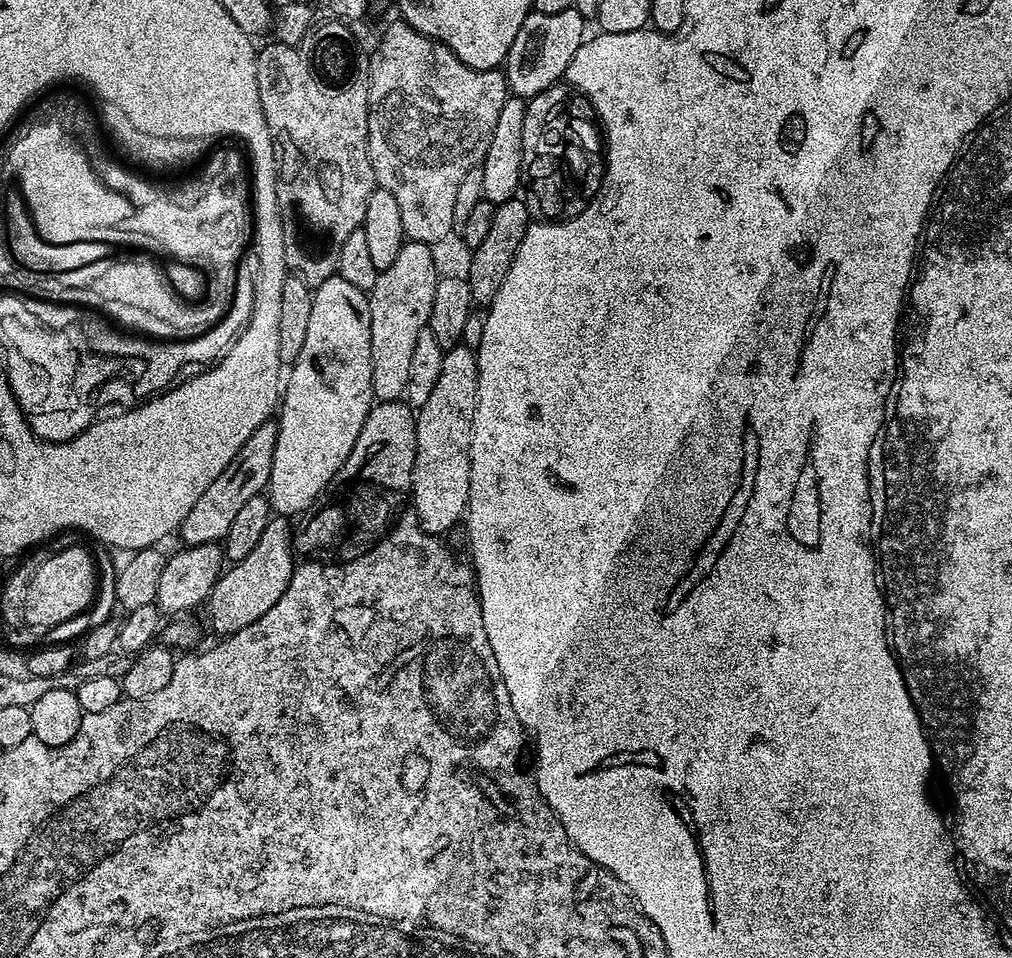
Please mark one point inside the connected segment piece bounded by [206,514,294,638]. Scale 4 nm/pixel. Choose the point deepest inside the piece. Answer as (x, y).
(248, 588)

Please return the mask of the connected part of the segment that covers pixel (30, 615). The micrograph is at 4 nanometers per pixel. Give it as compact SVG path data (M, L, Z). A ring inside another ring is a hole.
M64 548L61 552L52 552L48 560L42 562L41 569L30 579L26 590L25 623L32 630L47 630L82 614L96 598L98 587L98 565L93 553L84 548Z

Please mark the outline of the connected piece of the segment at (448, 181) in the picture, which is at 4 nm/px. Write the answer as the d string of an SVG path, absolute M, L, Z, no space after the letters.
M396 18L396 21L385 30L379 33L375 41L374 49L376 53L370 56L370 75L369 80L369 100L368 100L368 162L370 165L371 175L375 183L381 188L390 190L394 198L398 198L398 211L402 213L402 230L408 240L417 240L429 246L436 246L439 240L444 240L448 235L454 232L454 198L458 194L458 182L468 172L479 169L484 163L486 150L490 150L490 138L494 134L494 126L498 123L498 113L502 111L502 102L509 98L508 81L503 71L491 68L490 70L474 70L466 66L466 62L459 60L452 51L432 40L426 34L411 28L405 24L403 19Z

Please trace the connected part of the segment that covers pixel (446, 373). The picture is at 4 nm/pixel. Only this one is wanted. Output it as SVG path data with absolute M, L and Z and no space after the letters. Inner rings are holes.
M461 342L454 348L447 349L440 360L440 369L436 372L436 381L424 400L424 405L415 413L416 453L414 454L414 474L412 475L411 511L415 512L422 530L431 536L443 537L456 523L461 523L468 507L470 490L470 438L474 422L474 406L478 394L478 370L476 353L467 344Z

